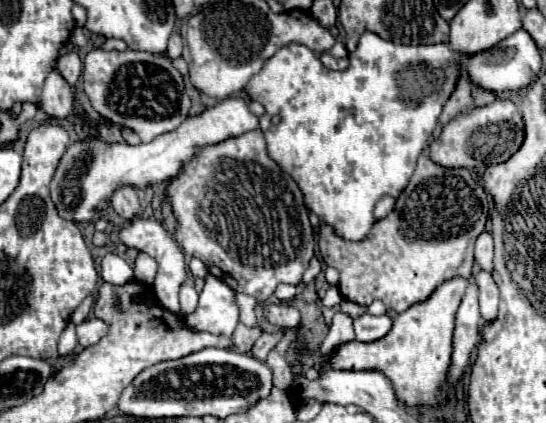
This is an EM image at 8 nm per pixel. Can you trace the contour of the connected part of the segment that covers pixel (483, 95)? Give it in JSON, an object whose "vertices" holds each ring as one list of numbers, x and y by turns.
{"vertices":[[471,86,471,90,473,90,473,106,487,106,489,102,495,102,497,98,501,98,501,94,479,86]]}

